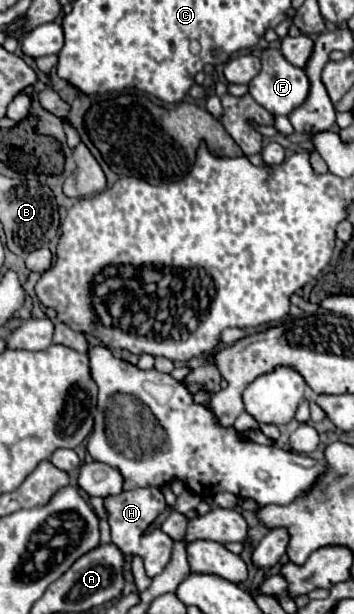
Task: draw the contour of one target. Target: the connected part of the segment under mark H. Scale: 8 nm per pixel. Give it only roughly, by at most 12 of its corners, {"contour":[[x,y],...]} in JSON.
{"contour":[[157,488],[105,496],[113,544],[165,570],[173,540],[147,528],[167,508]]}

